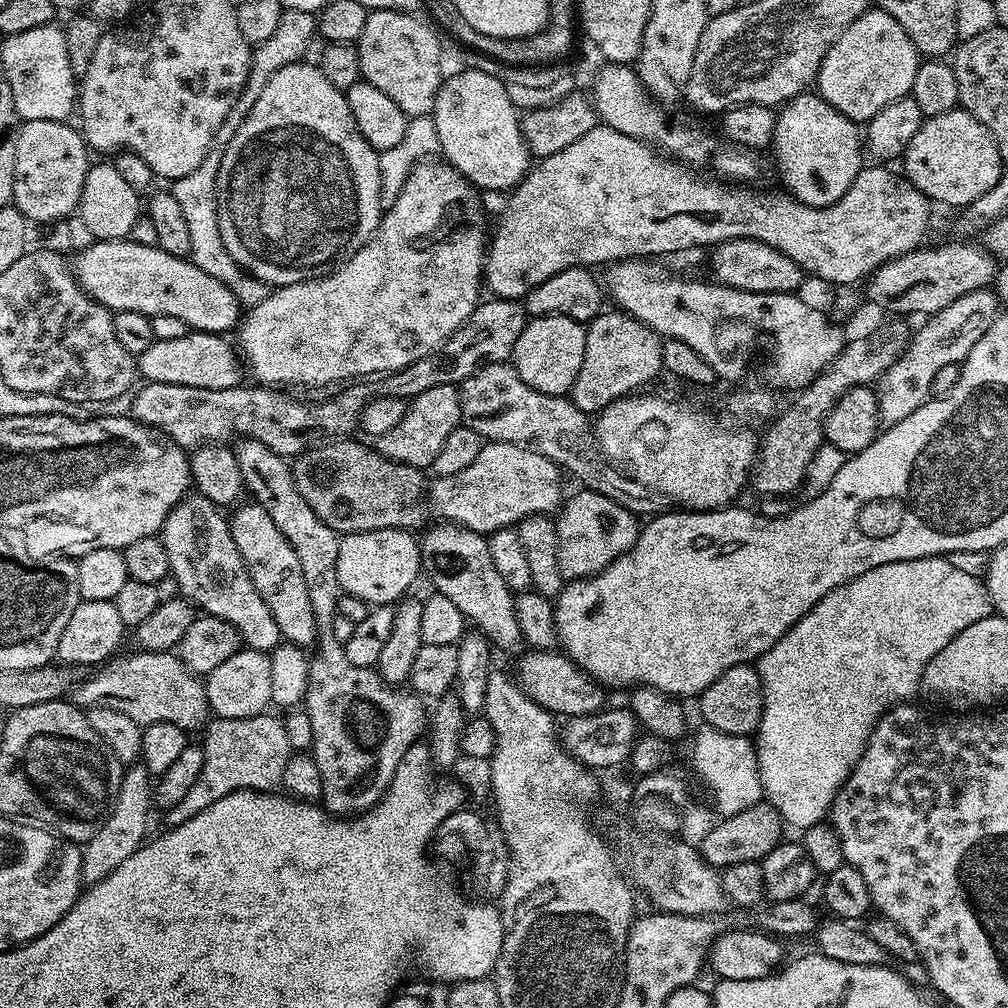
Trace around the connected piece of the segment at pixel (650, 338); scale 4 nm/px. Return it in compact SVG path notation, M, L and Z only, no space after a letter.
M619 310L608 311L601 311L585 327L586 354L570 393L574 406L589 414L599 414L620 397L639 393L643 384L662 372L662 337L633 316Z

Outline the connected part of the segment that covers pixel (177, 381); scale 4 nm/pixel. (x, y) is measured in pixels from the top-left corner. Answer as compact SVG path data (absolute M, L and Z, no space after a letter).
M190 330L182 338L166 338L165 340L155 340L154 343L147 350L142 350L142 354L138 357L138 372L141 377L147 382L170 382L174 386L198 386L199 388L205 388L206 390L226 390L227 388L235 388L241 383L240 380L240 368L242 372L242 360L238 355L237 349L232 348L227 344L223 335L215 332L198 332Z

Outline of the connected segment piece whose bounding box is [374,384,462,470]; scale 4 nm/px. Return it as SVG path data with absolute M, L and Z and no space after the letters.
M454 384L430 386L430 390L425 390L413 400L407 401L407 405L402 422L398 422L391 430L386 430L386 434L375 437L374 447L386 458L399 464L409 464L421 470L431 469L434 458L438 455L438 450L442 450L450 430L461 427L459 387Z

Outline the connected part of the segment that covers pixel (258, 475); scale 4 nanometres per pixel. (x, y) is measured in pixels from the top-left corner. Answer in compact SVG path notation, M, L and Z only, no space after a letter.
M247 438L237 439L234 451L238 458L238 470L242 470L244 487L249 493L252 491L251 499L260 504L262 510L270 514L270 518L274 518L274 526L278 526L286 542L294 546L294 554L298 554L298 562L302 565L306 591L310 594L310 606L314 609L318 635L314 655L308 665L308 689L302 708L310 714L310 726L314 730L310 755L316 760L318 770L322 774L322 807L337 818L358 816L380 803L385 792L392 787L392 780L404 760L406 750L410 750L410 746L421 739L423 732L425 735L430 724L426 708L424 712L425 701L411 690L387 684L375 667L353 666L346 658L344 646L338 642L338 638L334 638L332 623L338 615L338 598L342 595L338 582L340 536L330 530L330 526L326 526L326 522L322 522L322 518L318 518L314 510L310 510L310 505L306 503L306 498L302 498L302 493L294 482L289 461L262 442Z

